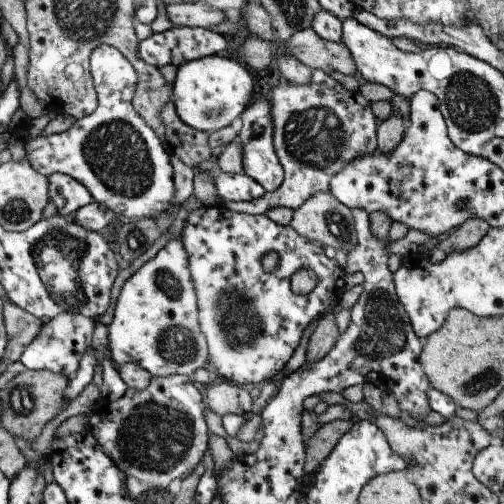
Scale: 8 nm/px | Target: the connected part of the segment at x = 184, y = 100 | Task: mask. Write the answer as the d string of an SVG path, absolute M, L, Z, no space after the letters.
M209 55L178 67L173 86L173 102L178 117L198 131L216 132L238 123L240 114L251 102L257 90L253 74L235 58L226 55Z

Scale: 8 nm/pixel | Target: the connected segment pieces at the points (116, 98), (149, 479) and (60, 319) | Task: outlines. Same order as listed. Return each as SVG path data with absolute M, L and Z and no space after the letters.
M96 46L89 59L89 70L97 93L96 110L88 116L82 116L65 132L24 141L26 157L36 172L50 177L54 173L72 176L77 182L84 184L95 202L108 206L115 214L128 218L156 218L162 212L177 214L178 206L172 206L170 200L174 196L174 170L170 154L158 138L158 134L146 124L133 108L133 89L138 81L136 70L122 54L112 46Z
M154 376L144 391L127 388L118 400L110 401L98 412L92 411L87 429L124 472L126 494L134 500L156 488L167 488L176 478L188 478L200 464L210 434L204 414L206 406L205 394L190 376Z
M68 309L66 313L52 318L48 324L43 324L38 336L24 348L24 352L20 356L20 362L27 369L50 370L50 372L62 374L62 376L70 379L77 374L84 352L91 349L94 329L94 319L86 318L74 309Z

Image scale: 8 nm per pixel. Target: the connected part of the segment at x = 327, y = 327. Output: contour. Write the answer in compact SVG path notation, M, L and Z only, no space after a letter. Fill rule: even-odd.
M326 313L317 322L316 328L309 338L306 363L314 364L325 358L326 354L334 348L340 338L339 327L336 324L334 313Z

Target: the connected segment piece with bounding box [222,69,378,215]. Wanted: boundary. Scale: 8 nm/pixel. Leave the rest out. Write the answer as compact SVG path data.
M319 69L312 72L312 80L306 86L296 86L288 81L284 86L274 86L270 92L270 114L274 124L274 152L284 172L282 185L274 192L266 192L262 198L252 201L225 201L222 206L230 211L248 215L266 215L268 208L284 206L296 210L318 192L330 194L330 182L341 168L360 156L374 156L377 150L378 120L374 116L371 104L366 101L360 91L348 91L332 76Z

